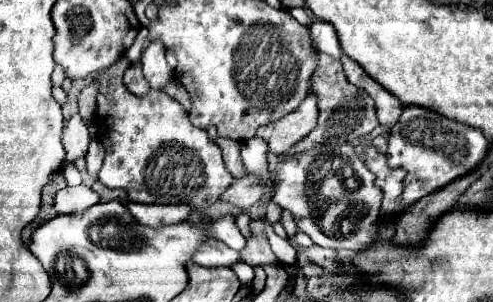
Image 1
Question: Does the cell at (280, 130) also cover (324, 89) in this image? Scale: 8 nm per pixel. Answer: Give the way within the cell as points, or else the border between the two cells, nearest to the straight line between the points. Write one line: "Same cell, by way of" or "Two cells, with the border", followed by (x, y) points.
Two cells, with the border (280, 156), (315, 129), (318, 123), (319, 110), (317, 109), (317, 98), (315, 94), (311, 93)

